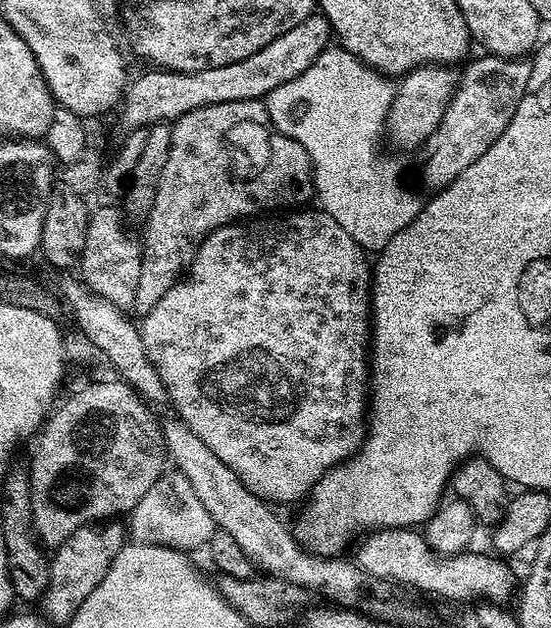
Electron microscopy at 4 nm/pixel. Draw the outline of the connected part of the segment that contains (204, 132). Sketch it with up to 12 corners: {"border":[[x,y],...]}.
{"border":[[261,99],[178,117],[143,223],[152,309],[212,231],[304,208],[313,163]]}

